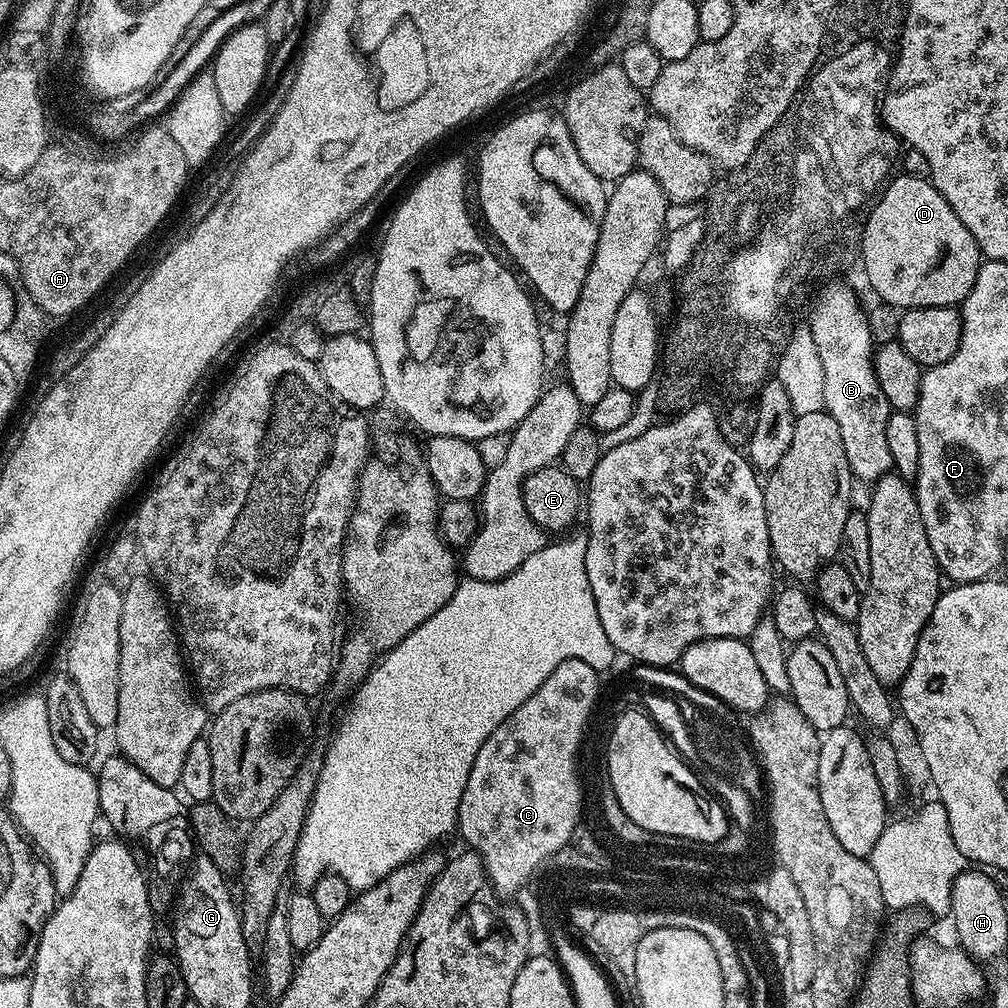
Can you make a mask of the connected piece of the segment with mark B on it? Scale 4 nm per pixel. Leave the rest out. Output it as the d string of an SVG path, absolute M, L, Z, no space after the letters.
M828 282L816 296L816 305L812 308L810 327L814 346L818 346L818 358L822 358L822 374L826 377L826 394L824 395L824 411L838 422L838 430L842 433L842 446L846 450L848 465L857 481L875 482L893 471L890 446L886 446L886 422L894 411L886 394L882 394L882 386L876 377L874 363L874 343L872 344L872 328L868 325L868 316L860 309L860 300L852 288L844 284Z

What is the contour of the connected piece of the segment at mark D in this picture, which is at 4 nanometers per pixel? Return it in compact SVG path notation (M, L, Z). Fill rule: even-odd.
M901 174L897 180L892 180L890 186L884 189L884 192L879 196L877 205L874 206L874 210L871 211L870 218L864 227L860 260L862 261L862 268L864 264L865 274L868 275L869 286L872 287L886 303L893 304L894 307L900 308L899 310L933 308L934 306L951 308L963 304L964 299L967 298L970 290L974 286L974 278L978 278L978 270L982 263L980 248L974 242L970 230L966 230L966 226L962 226L962 218L958 218L958 214L954 214L954 210L950 210L950 202L946 202L946 198L942 198L942 194L938 194L938 190L932 185L931 179L907 174Z

